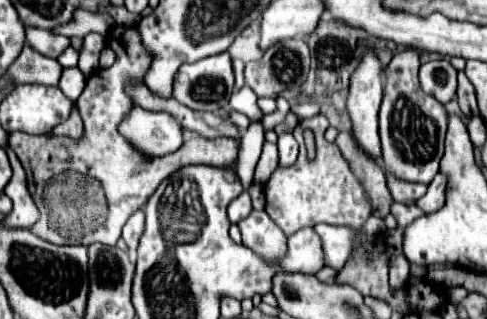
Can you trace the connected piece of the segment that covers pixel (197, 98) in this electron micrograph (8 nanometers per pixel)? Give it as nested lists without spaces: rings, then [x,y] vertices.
[[[227,51],[199,59],[195,63],[183,63],[181,71],[175,75],[173,81],[173,99],[179,103],[195,109],[195,111],[219,111],[227,107],[229,97],[233,93],[233,69],[231,69],[231,57]]]

